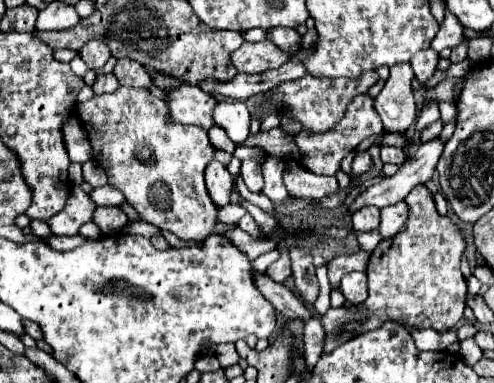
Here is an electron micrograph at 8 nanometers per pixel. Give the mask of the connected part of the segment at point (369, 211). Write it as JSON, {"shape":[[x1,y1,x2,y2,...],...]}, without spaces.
{"shape":[[362,207,352,215,352,227,356,231,370,231,380,225,380,209,378,207]]}

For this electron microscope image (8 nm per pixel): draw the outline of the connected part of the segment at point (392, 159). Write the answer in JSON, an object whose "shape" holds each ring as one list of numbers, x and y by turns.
{"shape":[[382,147,380,151,382,151,382,161,384,163,396,163,396,165,404,163,402,149,398,149,398,147]]}

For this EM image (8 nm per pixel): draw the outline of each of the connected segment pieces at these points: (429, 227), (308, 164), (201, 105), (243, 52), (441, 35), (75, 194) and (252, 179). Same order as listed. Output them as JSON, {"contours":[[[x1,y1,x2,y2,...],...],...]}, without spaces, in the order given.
{"contours":[[[416,185,408,197,404,199,410,205,410,217,408,217,408,227,406,231,390,237,390,239,382,239,376,249,370,255,368,261,368,299,360,305,352,305,352,307,340,307,340,309,328,309,322,325,326,329,326,345,324,345,324,353,332,351,334,347,338,347,340,343,364,333,364,331,372,331,376,327,380,327,386,321,396,321,396,323,404,323,412,329,436,329,436,331,448,331,452,327,456,327,456,323,462,319,462,311,466,305,466,279,460,273,460,259,464,253,464,237,460,227,454,223,454,219,450,217,442,217,436,207,434,207,434,199,432,193,424,187,424,185]],[[364,93,358,95,350,105,348,111,340,123,340,127,336,127,336,131,328,131,328,135,296,135,296,145,300,149,300,153,304,153,304,161,302,167,306,167,312,173,318,175,334,175,340,169,340,161,352,151,356,149,364,139,368,139,370,135,376,135,384,129,382,119,374,107,374,97]],[[182,83,180,87,168,91,168,107,172,119,186,125,198,125,206,131,214,127,212,111,216,103,218,101,210,93,188,83]],[[262,41,262,43,244,43,238,51,230,55,230,59,238,73,262,73,280,67,290,59,290,55,276,49,276,45]],[[446,7,446,11,444,11,444,21,442,21,442,25,440,25,440,31,436,33,436,37,432,39,432,49,434,51,442,51,442,49,446,49,446,47,456,47,460,41,464,39,464,35,462,35,462,25,460,25,460,21,448,11,448,7]],[[72,187,70,197,60,213,56,213,48,225,54,235,78,235,78,229,92,219,96,211,96,203,88,199,88,195,82,189]],[[244,159,242,161,240,175,242,175,242,179,244,179,244,183,250,191,262,191,264,177,262,177,262,169,258,167,258,163,254,159]]]}

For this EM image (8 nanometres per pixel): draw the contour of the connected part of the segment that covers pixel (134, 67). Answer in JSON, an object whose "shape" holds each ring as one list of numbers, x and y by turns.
{"shape":[[118,59,114,67,114,75,120,81,120,85,126,85,126,87,148,89,152,85,152,77,148,75,148,71,138,61,132,61,132,59]]}

